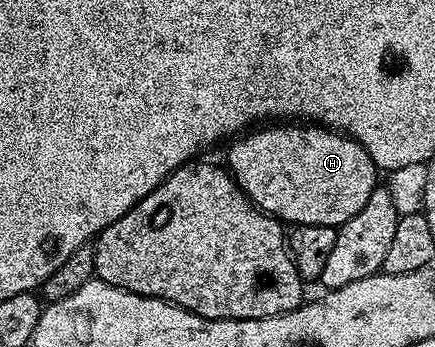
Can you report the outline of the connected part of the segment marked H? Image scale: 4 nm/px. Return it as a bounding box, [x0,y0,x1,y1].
[224,125,379,228]

